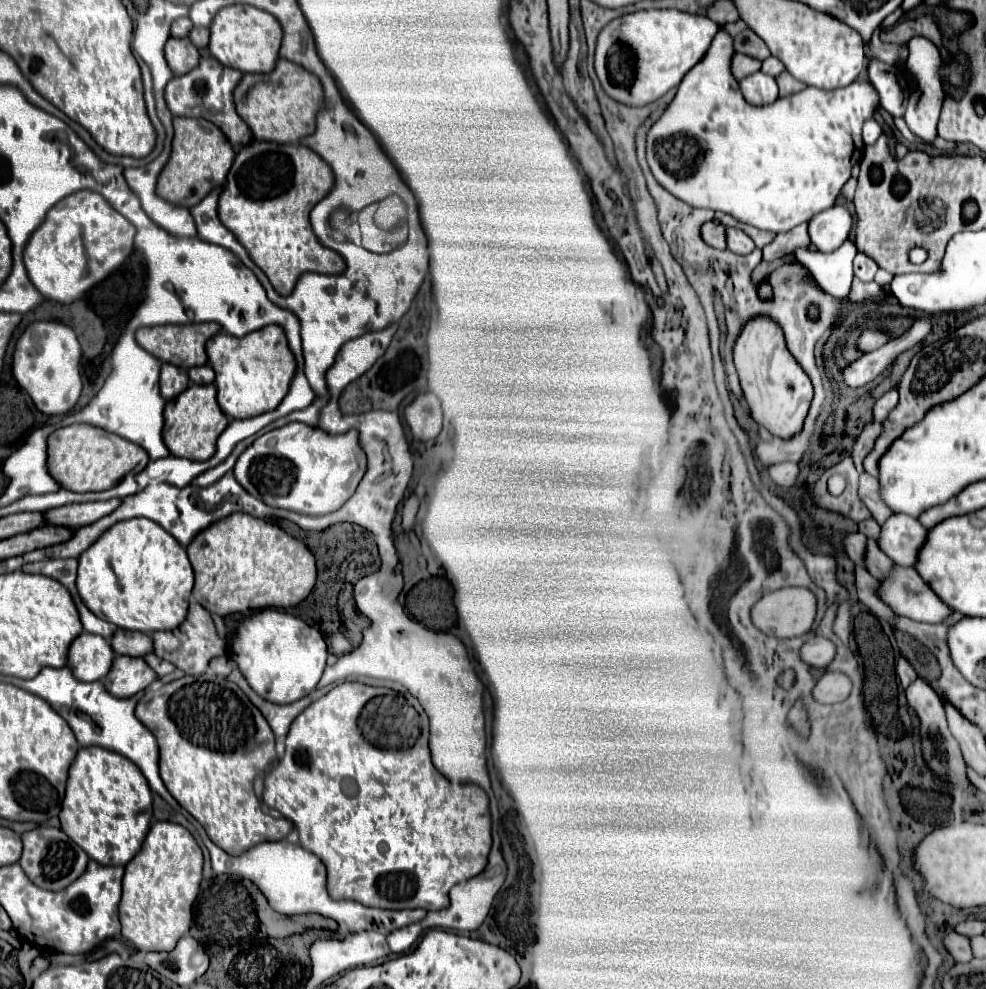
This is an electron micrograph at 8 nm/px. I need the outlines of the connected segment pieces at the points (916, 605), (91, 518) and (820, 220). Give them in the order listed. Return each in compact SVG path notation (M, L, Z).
M897 566L893 574L881 582L879 592L897 614L917 622L937 624L953 614L949 606L945 606L945 602L933 594L933 588L929 588L929 584L917 576L915 568Z
M113 498L107 502L87 502L87 504L67 504L61 508L53 508L49 512L45 512L45 518L49 524L57 524L57 526L69 526L69 528L81 528L87 524L97 522L99 518L111 514L113 510L119 508L123 500L121 498Z
M833 206L829 210L823 210L815 214L809 222L811 242L821 252L837 250L837 208L843 208L843 206Z

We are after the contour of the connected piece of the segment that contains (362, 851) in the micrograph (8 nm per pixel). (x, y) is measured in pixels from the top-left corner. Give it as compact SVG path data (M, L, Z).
M341 682L337 684L333 690L329 690L325 696L321 696L319 700L315 700L309 708L305 708L291 724L291 730L287 734L287 740L285 740L285 756L271 768L271 772L267 774L265 778L265 790L263 790L263 802L281 812L287 820L291 820L295 824L295 828L299 830L299 840L301 840L301 846L309 852L313 852L315 856L321 858L321 862L327 866L327 888L329 888L329 896L333 900L343 900L343 898L349 898L349 900L355 900L355 902L361 902L363 906L371 906L371 908L389 908L389 910L405 910L405 908L423 908L423 910L443 910L449 906L449 890L457 884L457 882L463 882L463 880L469 880L473 876L477 876L485 866L487 866L487 856L489 856L489 850L491 850L491 812L489 812L489 798L487 794L475 786L475 784L457 784L457 782L449 782L443 774L437 772L437 768L433 766L431 762L431 754L429 754L429 718L425 714L425 710L421 708L421 704L417 702L417 698L413 698L411 694L399 694L395 690L389 690L389 688L375 688L375 686L367 686L367 684L361 684L361 682Z

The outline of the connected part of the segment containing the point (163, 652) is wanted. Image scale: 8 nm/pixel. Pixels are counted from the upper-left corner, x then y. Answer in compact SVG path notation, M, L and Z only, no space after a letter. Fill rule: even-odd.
M191 602L189 606L189 616L187 620L175 628L175 630L169 630L169 632L155 632L153 634L153 652L167 660L167 662L173 662L179 670L183 670L185 674L203 674L207 672L209 668L209 662L215 658L215 656L223 656L227 652L227 644L225 640L217 634L217 628L215 628L215 622L213 622L213 616L209 610L205 610L203 606L199 606L199 602Z

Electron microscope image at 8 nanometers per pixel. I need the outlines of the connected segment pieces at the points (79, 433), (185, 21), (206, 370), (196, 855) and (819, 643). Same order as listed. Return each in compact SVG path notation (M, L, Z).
M71 424L49 436L49 472L71 492L109 490L127 474L139 474L149 464L149 454L121 436L89 424Z
M179 18L171 26L171 36L173 38L185 38L185 36L189 36L191 28L193 28L193 22L189 18Z
M205 364L205 366L191 368L189 370L189 378L195 384L211 384L215 380L215 372L213 372L213 368L209 364Z
M155 822L141 852L125 866L123 898L119 904L121 934L141 952L169 952L191 928L193 902L203 878L203 852L187 828Z
M811 636L801 648L801 658L817 668L829 666L835 658L835 644L823 636Z

